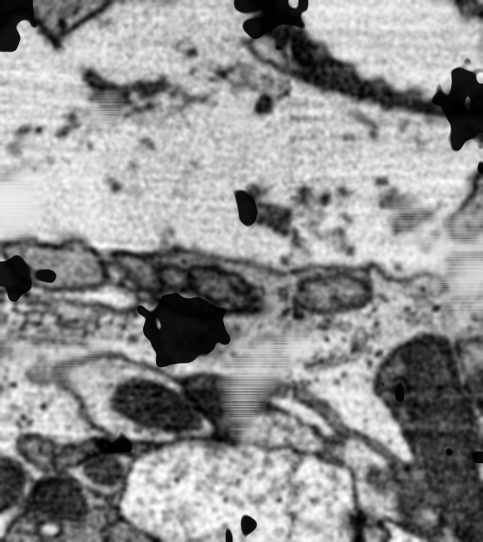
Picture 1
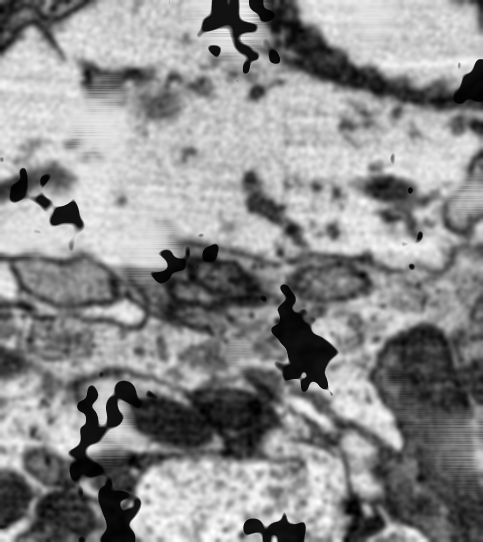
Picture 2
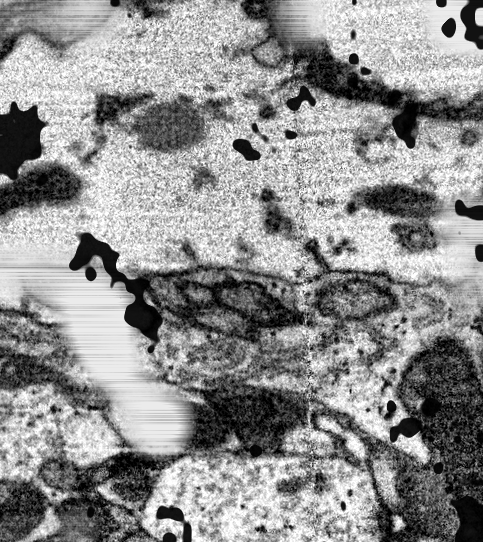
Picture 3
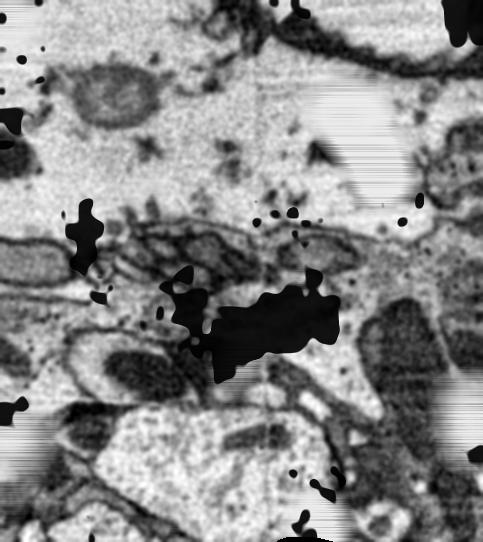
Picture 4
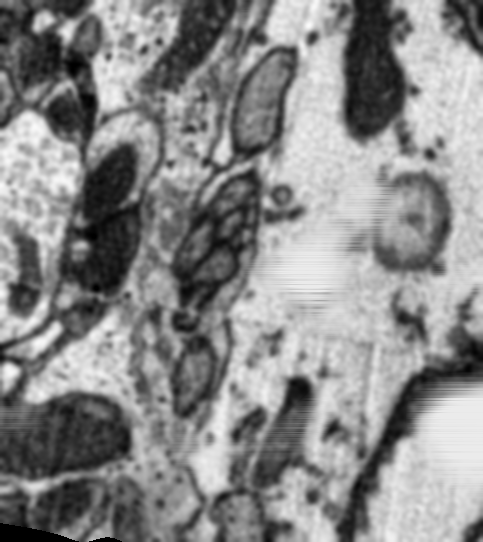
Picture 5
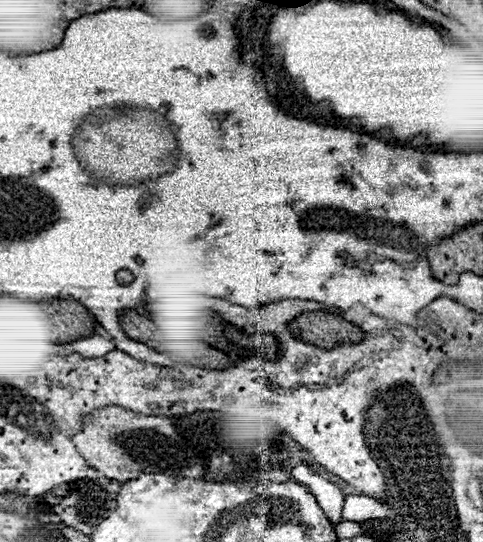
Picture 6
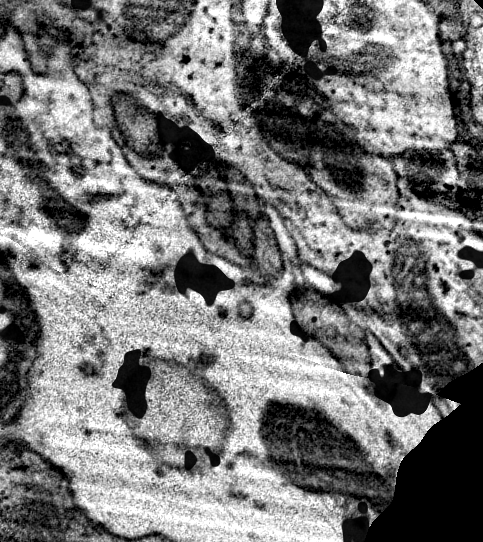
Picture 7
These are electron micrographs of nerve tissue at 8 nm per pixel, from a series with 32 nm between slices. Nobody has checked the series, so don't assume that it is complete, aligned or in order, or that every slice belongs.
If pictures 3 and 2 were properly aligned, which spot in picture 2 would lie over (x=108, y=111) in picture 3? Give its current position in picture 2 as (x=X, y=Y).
(x=97, y=85)

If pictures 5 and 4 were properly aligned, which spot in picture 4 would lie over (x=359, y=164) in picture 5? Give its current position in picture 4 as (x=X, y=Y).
(x=68, y=157)

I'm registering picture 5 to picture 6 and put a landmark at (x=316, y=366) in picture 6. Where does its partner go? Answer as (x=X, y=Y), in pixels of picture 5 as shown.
(x=156, y=364)

